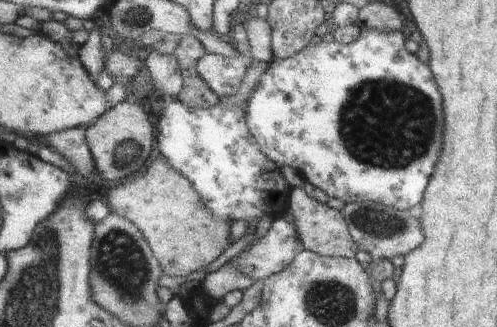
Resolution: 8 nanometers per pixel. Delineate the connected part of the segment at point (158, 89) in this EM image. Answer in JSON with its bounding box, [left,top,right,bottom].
[145,50,182,97]

